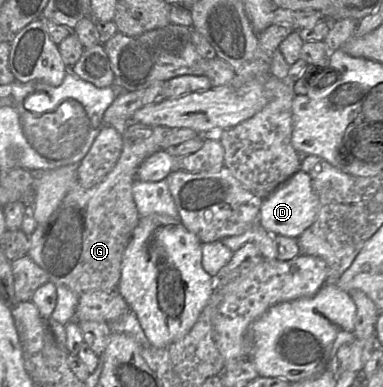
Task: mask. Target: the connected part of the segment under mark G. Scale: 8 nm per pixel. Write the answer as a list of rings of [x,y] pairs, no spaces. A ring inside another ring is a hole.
[[[128,123],[122,129],[120,157],[111,171],[88,189],[76,182],[49,219],[31,233],[27,255],[47,273],[50,282],[69,288],[78,297],[87,291],[117,289],[123,254],[140,219],[132,196],[138,167],[150,155],[197,136],[187,128]]]

